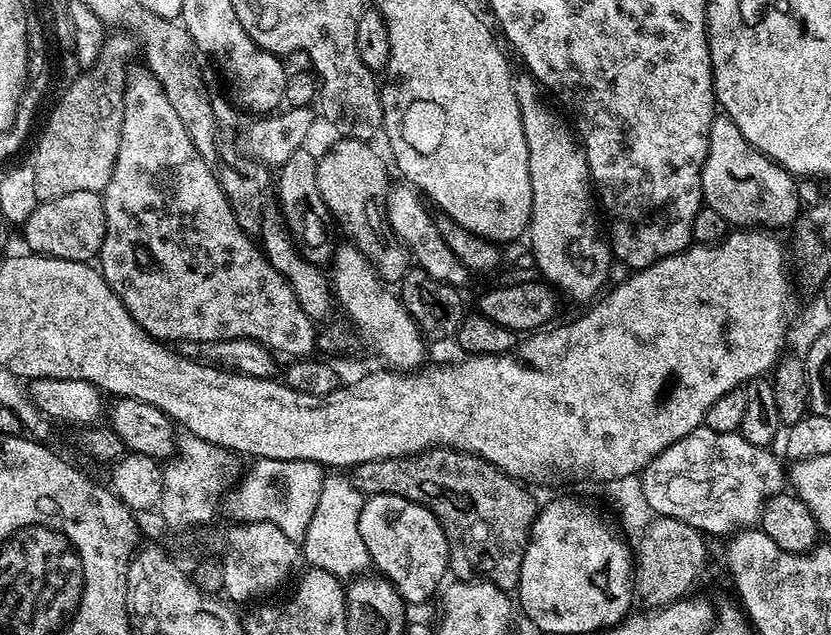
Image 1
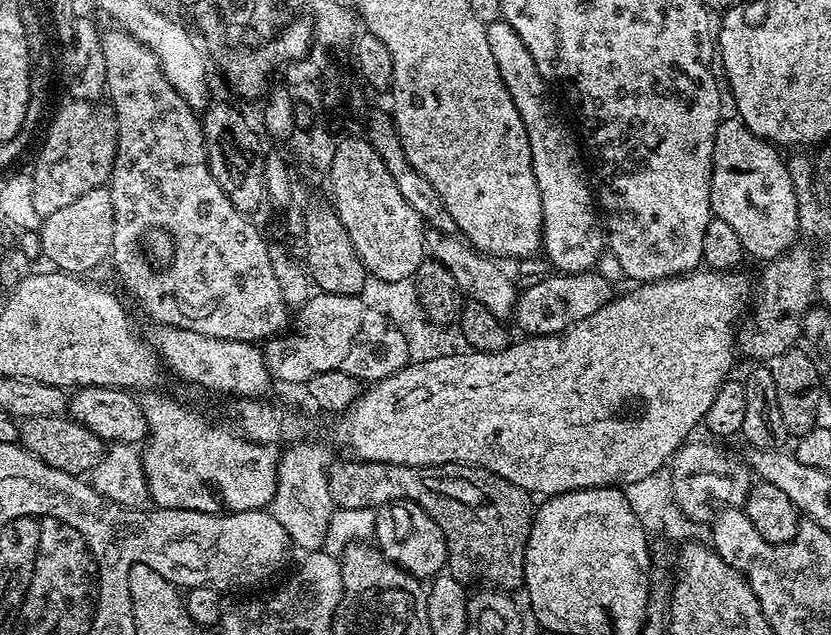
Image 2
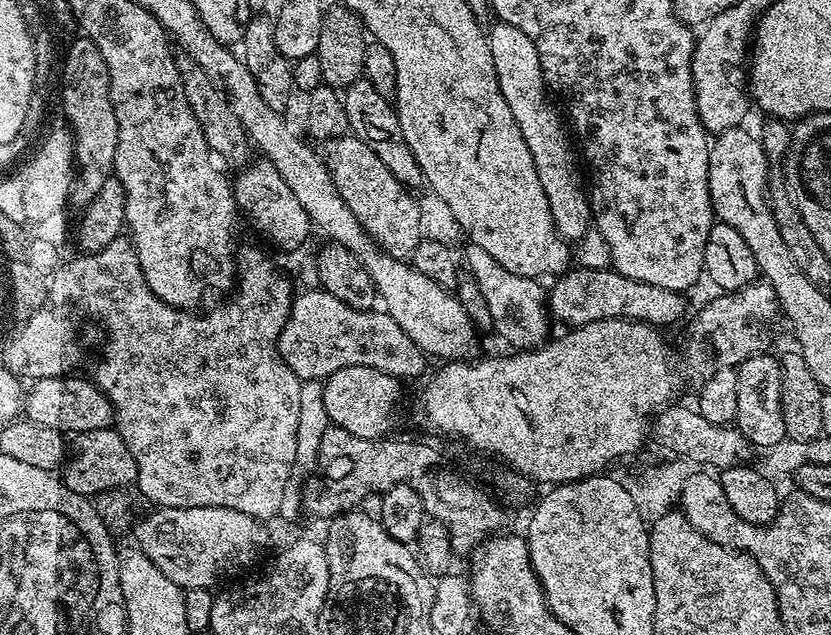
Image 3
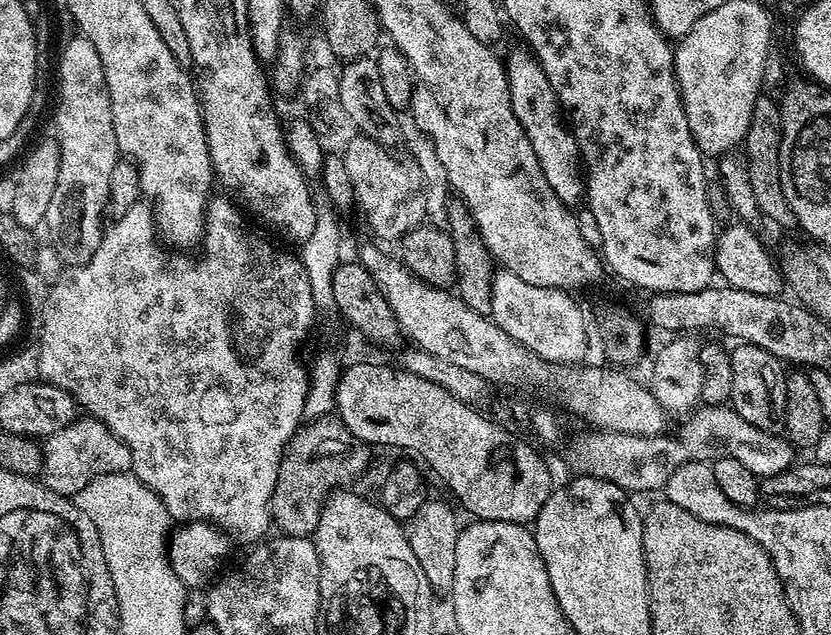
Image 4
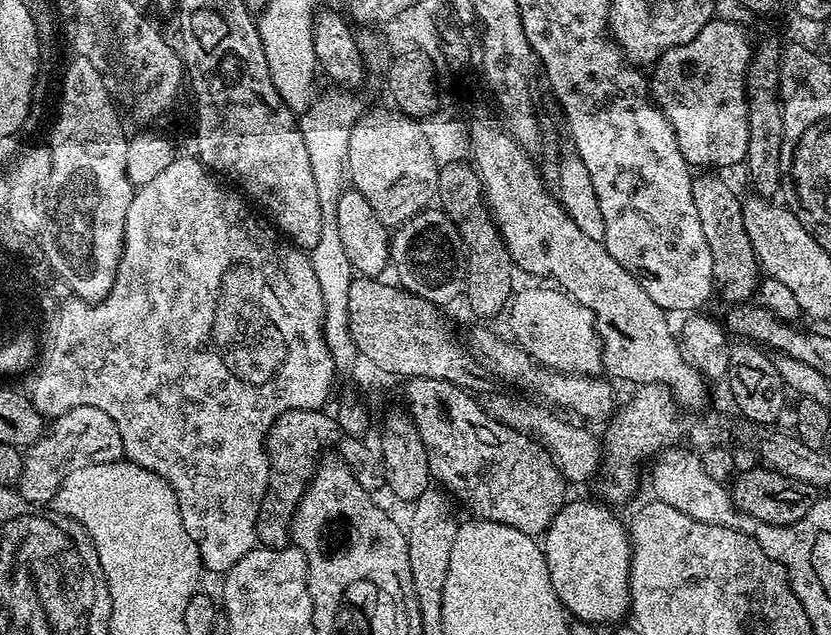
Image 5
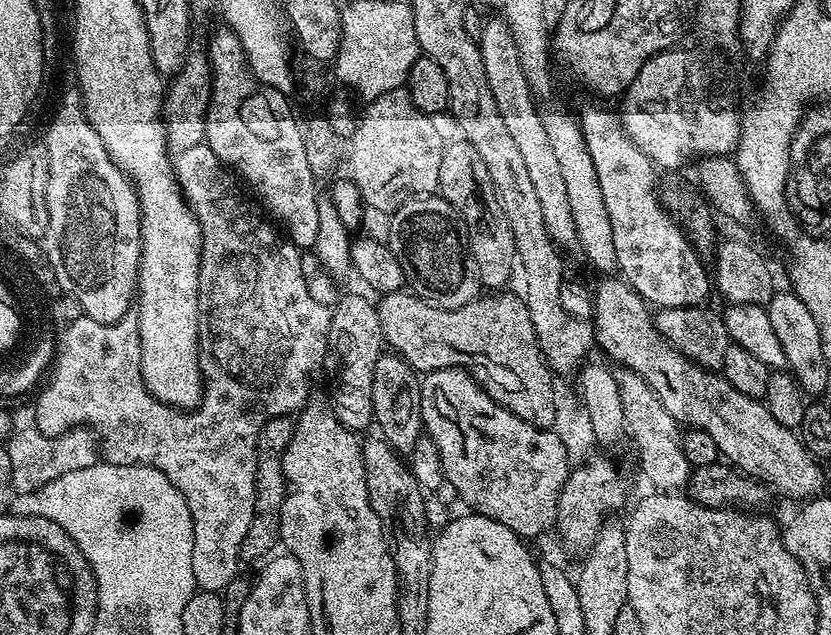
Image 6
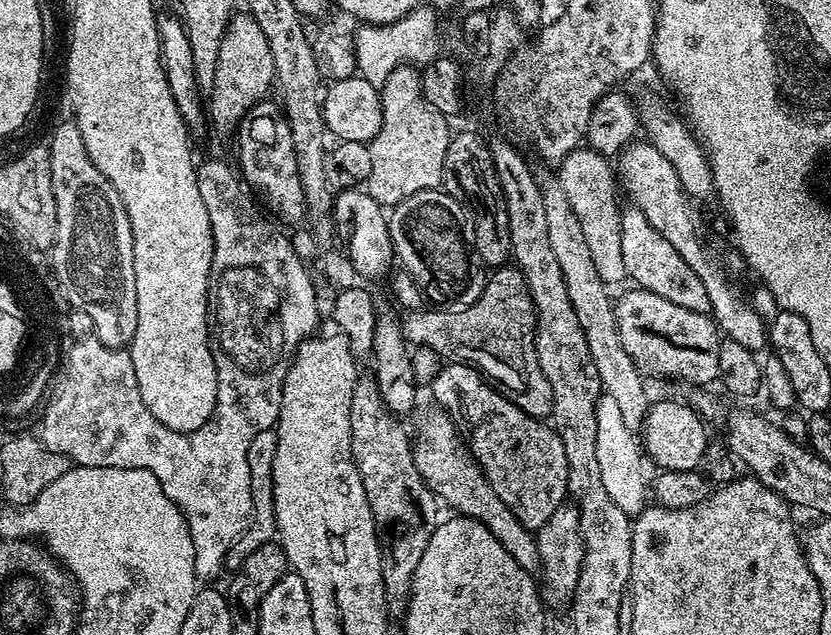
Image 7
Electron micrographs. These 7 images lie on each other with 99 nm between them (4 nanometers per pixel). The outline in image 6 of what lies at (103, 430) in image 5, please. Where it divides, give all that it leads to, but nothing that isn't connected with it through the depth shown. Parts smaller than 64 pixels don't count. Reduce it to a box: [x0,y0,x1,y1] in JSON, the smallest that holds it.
[6,426,101,493]

